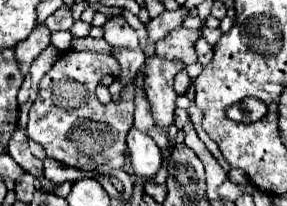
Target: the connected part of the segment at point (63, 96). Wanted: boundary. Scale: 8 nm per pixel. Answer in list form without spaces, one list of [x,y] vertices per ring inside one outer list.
[[[66,50],[60,54],[56,64],[50,68],[50,72],[40,80],[40,92],[38,98],[34,100],[30,108],[30,118],[28,118],[28,136],[42,144],[46,150],[48,158],[54,158],[62,164],[70,164],[74,168],[86,168],[86,166],[110,166],[110,168],[122,168],[126,162],[126,146],[124,138],[132,126],[132,114],[134,114],[134,89],[135,81],[122,90],[122,96],[118,102],[108,102],[100,104],[94,90],[100,84],[100,80],[108,74],[119,76],[120,64],[116,62],[114,56],[102,54],[102,52],[76,52],[76,50]]]

